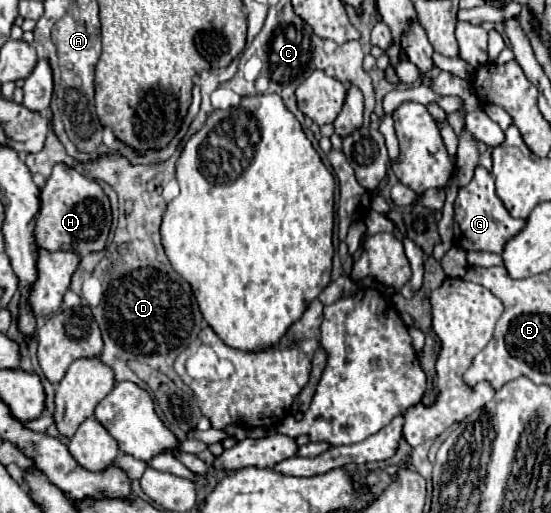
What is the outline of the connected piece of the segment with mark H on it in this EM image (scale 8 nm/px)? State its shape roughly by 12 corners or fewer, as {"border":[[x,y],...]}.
{"border":[[59,162],[41,186],[35,242],[105,248],[103,188]]}

